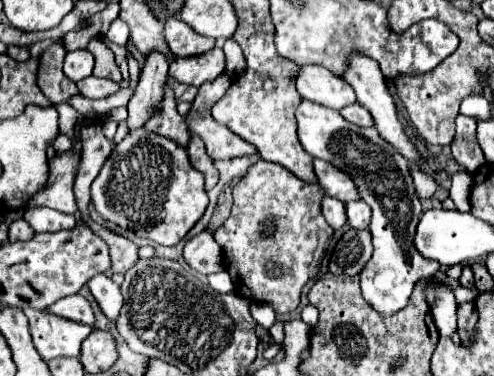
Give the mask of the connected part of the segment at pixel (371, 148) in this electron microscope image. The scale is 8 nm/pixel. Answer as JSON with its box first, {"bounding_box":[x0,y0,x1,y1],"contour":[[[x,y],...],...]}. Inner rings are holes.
{"bounding_box":[296,99,440,315],"contour":[[[302,99],[302,103],[296,109],[296,121],[298,121],[298,139],[300,139],[302,147],[312,157],[324,159],[324,161],[336,165],[338,169],[344,169],[348,175],[352,175],[352,179],[356,181],[356,185],[360,189],[360,197],[372,207],[370,233],[372,233],[374,253],[372,253],[370,261],[364,265],[364,269],[360,271],[360,285],[362,285],[364,299],[378,313],[384,313],[384,315],[404,309],[408,305],[408,299],[412,295],[416,281],[424,279],[424,277],[432,277],[440,269],[440,265],[436,265],[436,261],[428,261],[428,259],[420,257],[420,253],[416,253],[416,249],[412,245],[412,237],[414,237],[418,219],[422,215],[422,205],[414,193],[414,183],[410,177],[408,161],[404,161],[404,157],[398,157],[398,153],[386,141],[380,141],[380,135],[376,133],[374,127],[352,125],[352,123],[344,121],[344,117],[338,111],[328,109],[320,103]]]}

